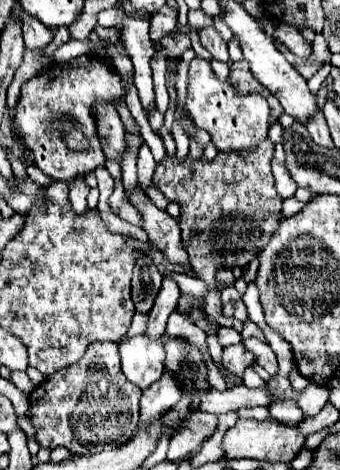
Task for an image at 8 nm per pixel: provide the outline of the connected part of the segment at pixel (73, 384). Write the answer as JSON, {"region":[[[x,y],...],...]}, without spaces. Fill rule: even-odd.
{"region":[[[96,341],[88,345],[84,359],[52,373],[34,387],[34,391],[30,393],[28,415],[32,417],[40,447],[54,449],[56,445],[64,445],[72,453],[88,453],[94,451],[96,445],[116,445],[132,437],[132,431],[136,431],[140,417],[140,395],[142,389],[124,379],[118,343]],[[84,403],[88,411],[92,411],[92,415],[80,415],[80,407]]]}

